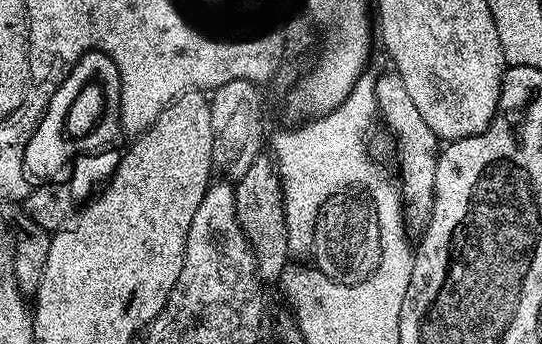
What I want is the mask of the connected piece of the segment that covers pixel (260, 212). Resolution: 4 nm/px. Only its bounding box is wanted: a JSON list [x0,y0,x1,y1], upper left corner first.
[235,155,289,282]

